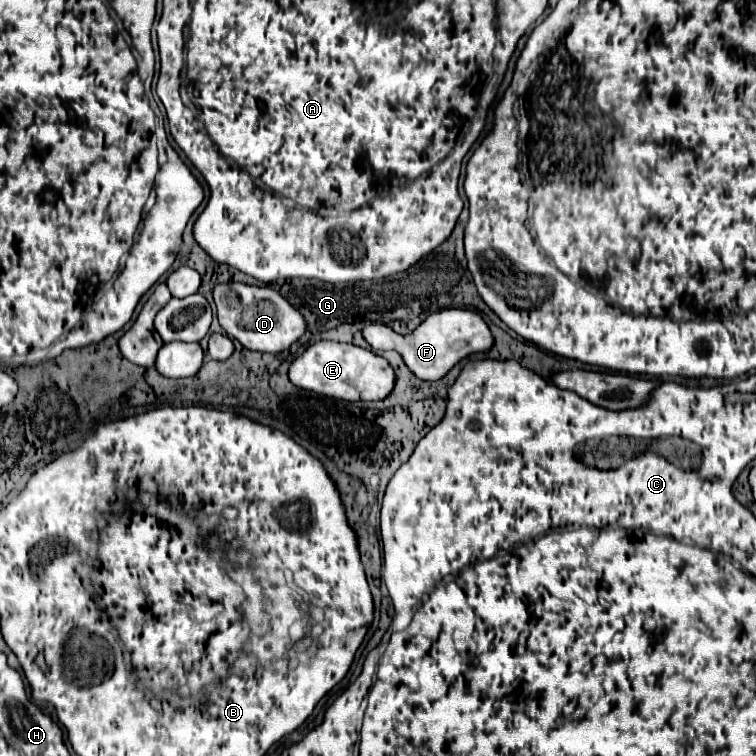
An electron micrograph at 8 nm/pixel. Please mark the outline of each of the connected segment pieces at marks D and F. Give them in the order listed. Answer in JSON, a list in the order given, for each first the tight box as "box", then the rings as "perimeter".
[{"box":[214,284,304,352],"perimeter":[[[218,284],[214,288],[214,302],[218,312],[218,322],[228,336],[238,340],[246,350],[256,352],[282,352],[296,342],[304,330],[304,318],[296,312],[286,298],[276,290],[266,286],[248,286],[248,284]]]},{"box":[362,308,492,380],"perimeter":[[[444,308],[436,314],[430,314],[412,334],[400,336],[392,332],[384,324],[368,324],[362,330],[364,340],[372,346],[376,352],[386,350],[398,350],[404,356],[406,366],[422,380],[440,380],[444,374],[452,370],[456,362],[466,358],[468,354],[486,352],[492,346],[492,334],[482,320],[482,316],[468,308]]]}]

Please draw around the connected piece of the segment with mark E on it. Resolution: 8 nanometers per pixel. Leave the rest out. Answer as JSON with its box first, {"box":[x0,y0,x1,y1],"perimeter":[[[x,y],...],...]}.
{"box":[288,340,394,402],"perimeter":[[[320,340],[310,344],[288,368],[288,378],[294,386],[318,392],[324,396],[356,402],[356,400],[384,400],[394,386],[394,370],[386,358],[372,354],[354,344],[340,344]]]}

